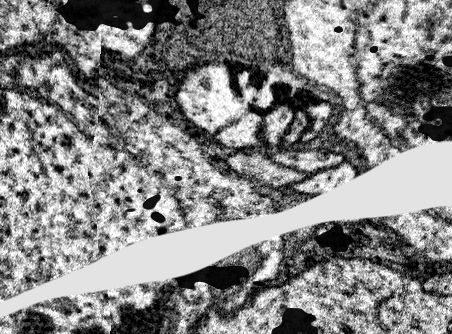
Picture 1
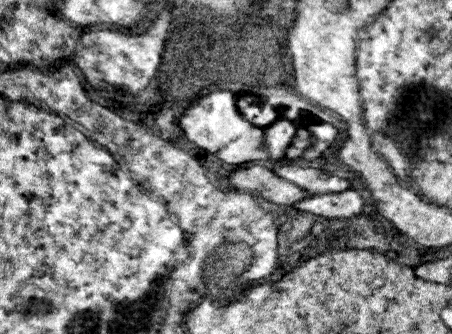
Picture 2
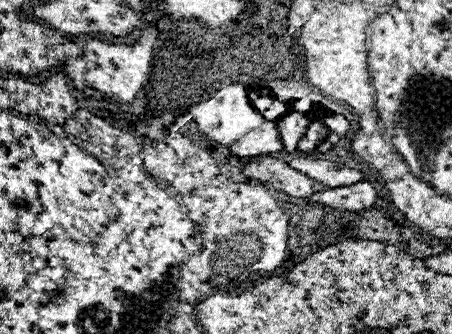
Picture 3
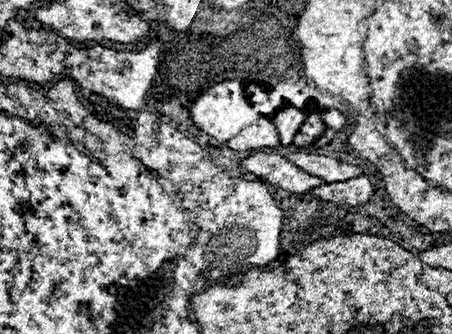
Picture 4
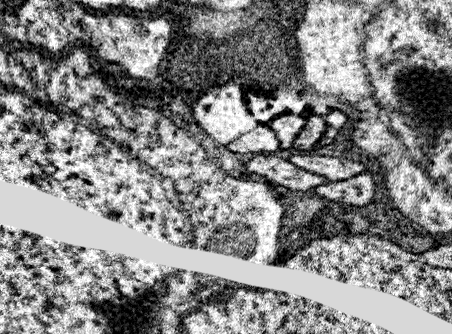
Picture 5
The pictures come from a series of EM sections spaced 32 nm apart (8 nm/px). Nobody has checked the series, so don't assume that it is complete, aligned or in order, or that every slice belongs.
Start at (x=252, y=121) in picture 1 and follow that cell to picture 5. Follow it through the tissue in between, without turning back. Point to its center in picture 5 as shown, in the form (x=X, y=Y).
(x=262, y=139)

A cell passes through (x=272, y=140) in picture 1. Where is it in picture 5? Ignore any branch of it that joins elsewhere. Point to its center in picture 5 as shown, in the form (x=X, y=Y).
(x=287, y=126)

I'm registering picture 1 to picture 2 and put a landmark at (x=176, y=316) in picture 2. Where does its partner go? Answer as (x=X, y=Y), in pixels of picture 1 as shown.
(x=184, y=327)

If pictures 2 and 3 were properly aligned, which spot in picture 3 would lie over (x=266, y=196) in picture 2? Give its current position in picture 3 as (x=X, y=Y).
(x=277, y=188)

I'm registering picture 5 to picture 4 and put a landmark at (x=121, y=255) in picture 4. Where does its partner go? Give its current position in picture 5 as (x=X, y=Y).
(x=112, y=277)

